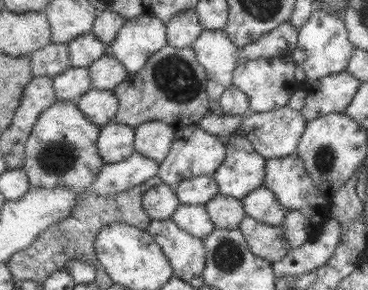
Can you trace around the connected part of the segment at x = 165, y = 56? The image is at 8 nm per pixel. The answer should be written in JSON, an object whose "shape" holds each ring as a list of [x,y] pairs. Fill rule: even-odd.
{"shape":[[[168,44],[139,73],[130,74],[115,88],[119,109],[114,121],[136,128],[148,121],[165,122],[180,129],[197,125],[211,109],[208,80],[207,70],[192,47]]]}

